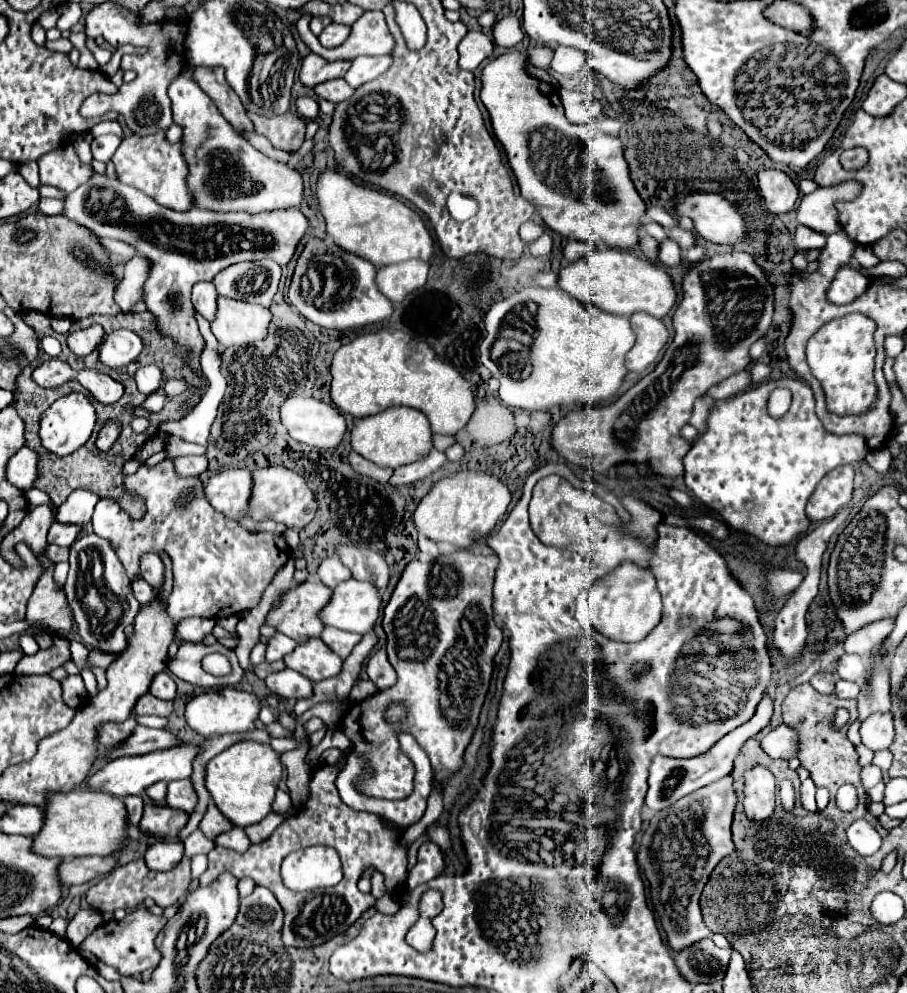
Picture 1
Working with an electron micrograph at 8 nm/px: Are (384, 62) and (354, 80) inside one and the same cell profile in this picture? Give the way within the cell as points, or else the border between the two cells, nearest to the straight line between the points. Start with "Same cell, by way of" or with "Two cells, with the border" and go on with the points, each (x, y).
Same cell, by way of (366, 71), (354, 77)

